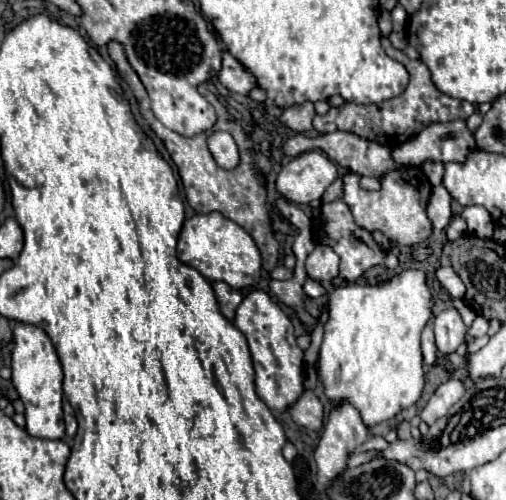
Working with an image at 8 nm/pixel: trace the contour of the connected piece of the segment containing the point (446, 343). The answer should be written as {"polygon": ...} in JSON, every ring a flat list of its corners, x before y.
{"polygon":[[454,308,440,312,434,320,434,334,436,334,436,348,440,354,452,354,464,342,466,326,460,314]]}

